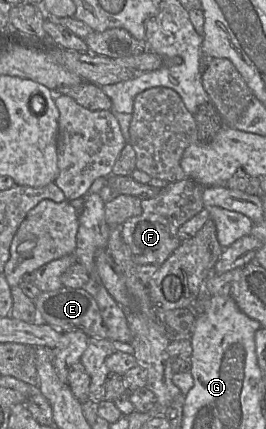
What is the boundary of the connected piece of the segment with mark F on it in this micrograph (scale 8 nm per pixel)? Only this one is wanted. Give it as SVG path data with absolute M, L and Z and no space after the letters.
M192 179L169 183L161 192L141 201L142 213L127 219L121 227L121 237L131 252L133 262L140 266L160 266L178 248L181 240L178 229L205 208L202 200L204 187Z

